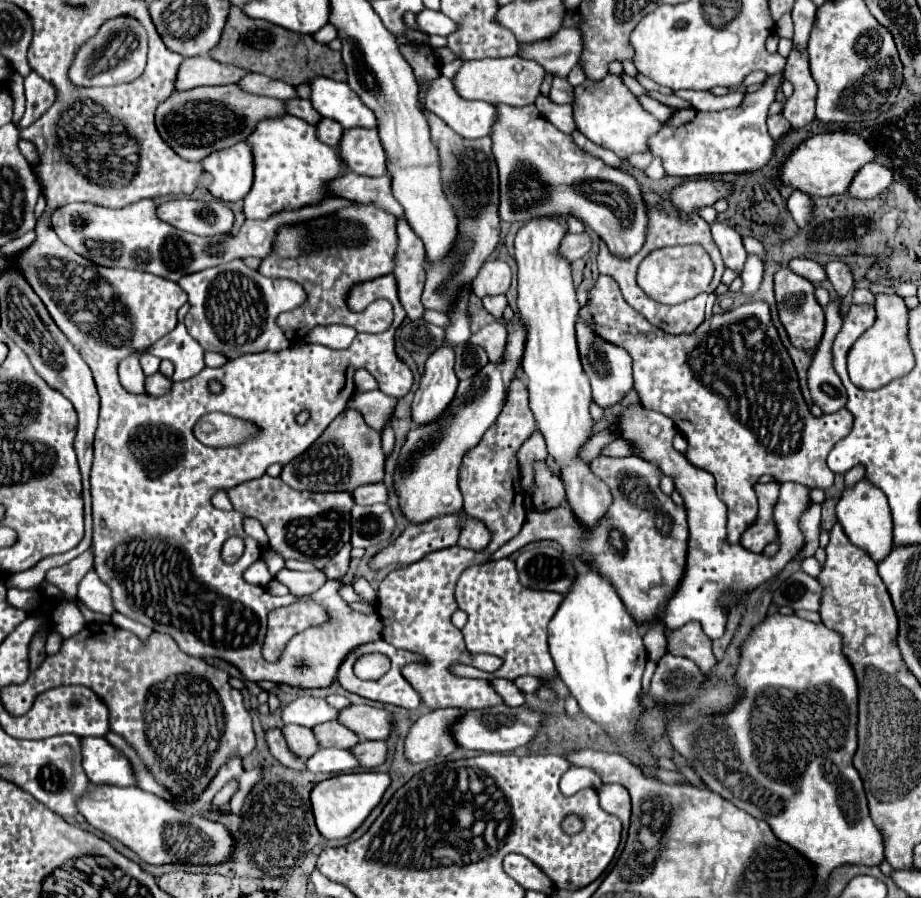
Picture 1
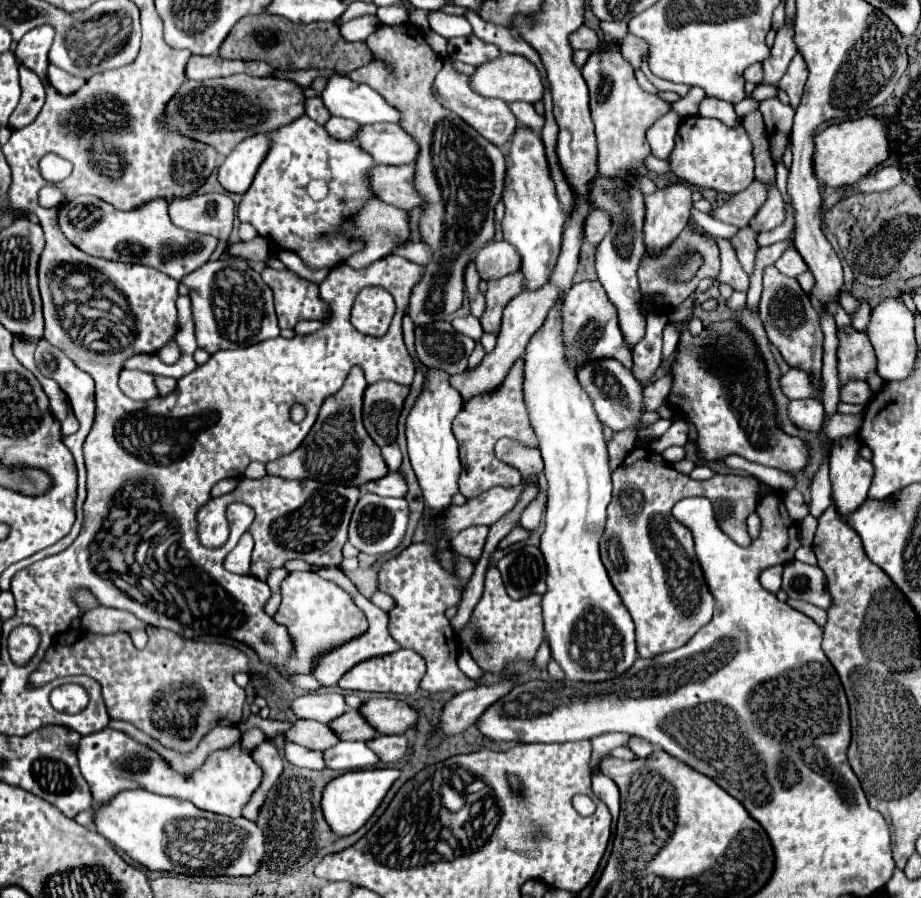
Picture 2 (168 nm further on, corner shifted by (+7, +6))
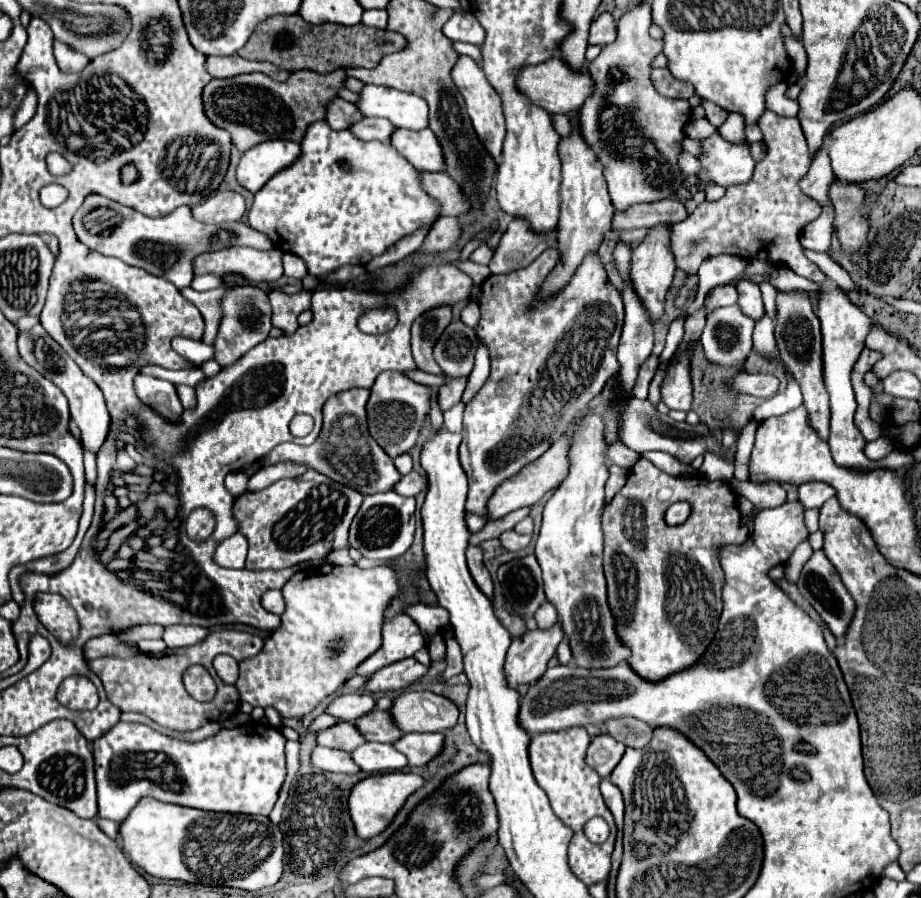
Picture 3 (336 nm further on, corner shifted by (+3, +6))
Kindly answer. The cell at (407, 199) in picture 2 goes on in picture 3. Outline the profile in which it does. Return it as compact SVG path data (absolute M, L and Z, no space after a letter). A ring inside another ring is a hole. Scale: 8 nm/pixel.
M425 172L423 186L427 194L441 202L443 216L461 216L471 208L469 198L465 198L457 182L453 182L453 178L449 178L445 172Z

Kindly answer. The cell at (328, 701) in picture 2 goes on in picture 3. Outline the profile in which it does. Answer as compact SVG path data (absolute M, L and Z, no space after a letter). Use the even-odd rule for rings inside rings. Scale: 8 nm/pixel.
M343 694L329 704L327 712L345 722L355 722L357 718L369 714L373 708L375 698L371 694Z

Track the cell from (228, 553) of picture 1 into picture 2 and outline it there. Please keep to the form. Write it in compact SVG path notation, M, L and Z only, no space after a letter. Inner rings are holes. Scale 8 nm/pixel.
M269 474L259 480L241 478L233 492L211 498L207 506L199 510L199 540L207 548L223 546L228 535L226 506L231 502L243 502L255 510L255 520L249 530L255 540L251 558L251 574L255 578L265 580L271 568L279 568L293 558L301 558L317 568L339 568L343 562L341 548L347 542L347 526L357 500L359 490L353 486L323 484L319 480L297 482Z

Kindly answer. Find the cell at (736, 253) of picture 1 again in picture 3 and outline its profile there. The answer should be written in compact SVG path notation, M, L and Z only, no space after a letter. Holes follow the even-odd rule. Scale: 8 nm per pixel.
M743 280L737 284L737 292L739 292L739 308L749 316L753 318L755 322L765 314L765 306L763 306L763 300L761 300L761 290L757 284L749 282L749 280Z

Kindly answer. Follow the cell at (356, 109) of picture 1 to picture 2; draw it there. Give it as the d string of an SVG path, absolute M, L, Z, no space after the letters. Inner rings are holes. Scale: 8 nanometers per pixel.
M333 74L327 78L327 86L321 92L321 100L333 116L349 118L361 124L399 122L399 112L389 106L381 94L367 84L357 84L349 76Z

